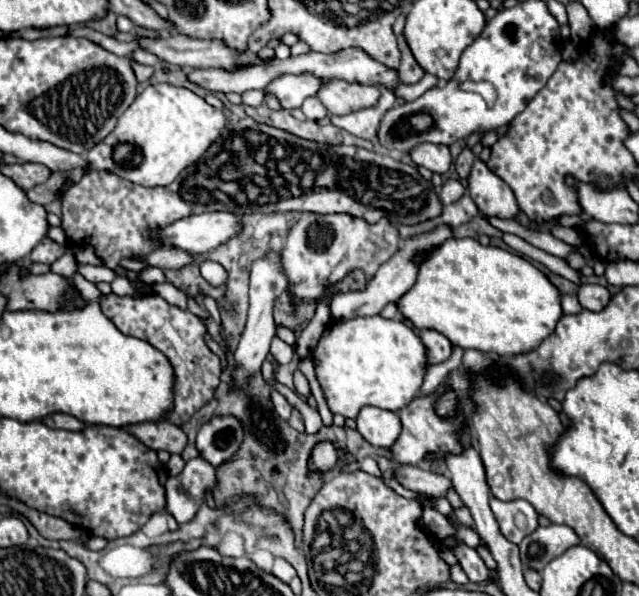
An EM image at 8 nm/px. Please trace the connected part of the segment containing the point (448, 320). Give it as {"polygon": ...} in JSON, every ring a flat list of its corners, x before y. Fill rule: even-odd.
{"polygon":[[450,237,442,245,436,245,424,253,416,253,412,261,418,265,418,277,414,287,396,301,398,313,416,329,434,329,446,335,452,345,458,345,462,349,476,349,482,353,498,355,526,353,530,349,536,349,540,341,554,331,558,317,562,317,558,289,526,259,500,247,484,247,476,239,468,237]]}

